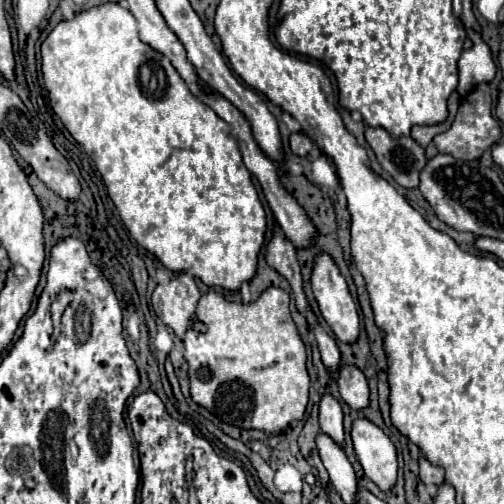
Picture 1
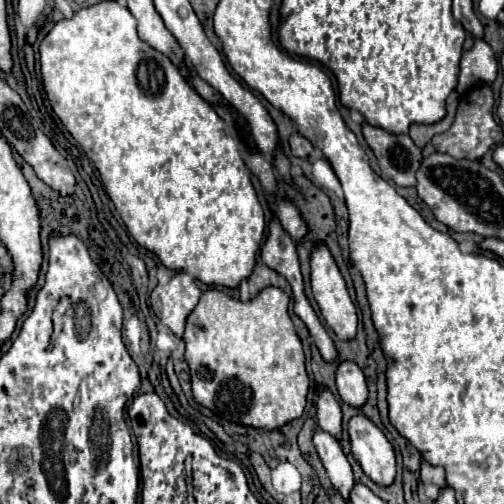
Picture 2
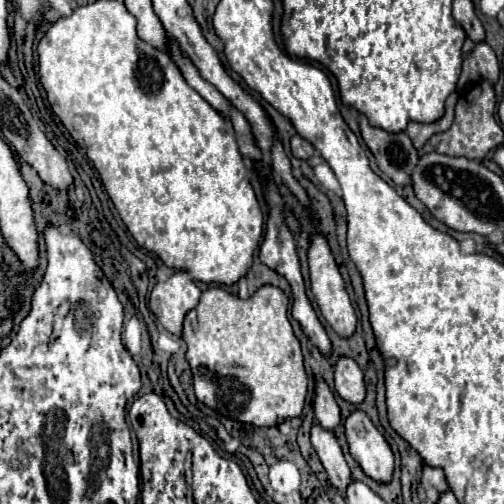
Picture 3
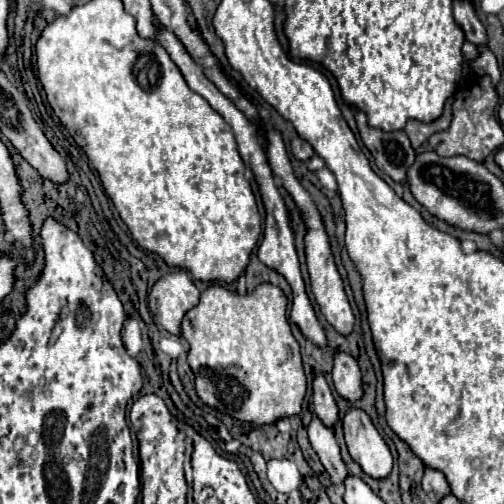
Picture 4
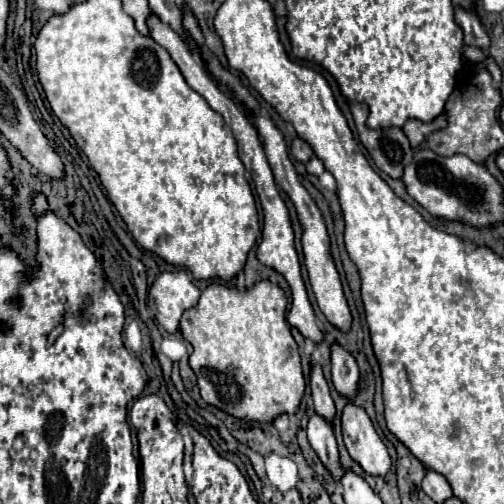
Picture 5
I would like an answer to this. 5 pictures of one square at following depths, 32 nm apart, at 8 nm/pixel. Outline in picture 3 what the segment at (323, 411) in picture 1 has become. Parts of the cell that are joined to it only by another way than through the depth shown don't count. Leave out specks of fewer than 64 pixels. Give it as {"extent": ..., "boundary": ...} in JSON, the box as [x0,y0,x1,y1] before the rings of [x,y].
{"extent":[314,380,340,430],"boundary":[[[316,380],[314,386],[314,414],[324,424],[324,428],[334,430],[340,424],[340,408],[334,400],[334,394],[330,392],[328,384],[324,380]]]}

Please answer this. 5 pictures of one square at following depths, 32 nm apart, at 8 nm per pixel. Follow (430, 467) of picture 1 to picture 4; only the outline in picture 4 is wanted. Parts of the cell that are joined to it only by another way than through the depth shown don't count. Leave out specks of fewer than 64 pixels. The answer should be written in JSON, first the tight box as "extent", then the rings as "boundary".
{"extent":[422,468,450,502],"boundary":[[[426,468],[424,478],[422,478],[422,488],[424,488],[424,492],[434,492],[434,496],[436,496],[438,502],[444,496],[450,494],[450,486],[448,486],[444,474],[438,472],[438,470],[432,470],[432,468]]]}

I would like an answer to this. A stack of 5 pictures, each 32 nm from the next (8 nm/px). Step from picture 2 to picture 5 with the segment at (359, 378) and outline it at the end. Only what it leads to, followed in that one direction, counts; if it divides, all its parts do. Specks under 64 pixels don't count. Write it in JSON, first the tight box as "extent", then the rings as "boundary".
{"extent":[330,344,358,398],"boundary":[[[340,344],[330,346],[330,360],[332,360],[332,384],[334,388],[352,398],[358,388],[358,366],[352,354],[342,348]]]}

